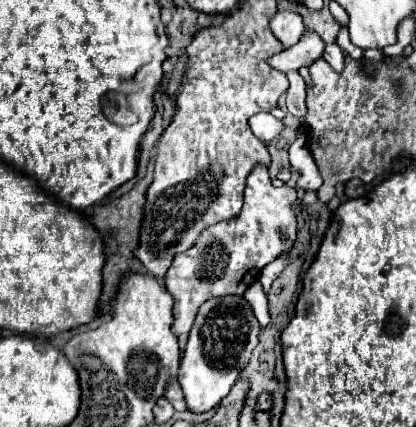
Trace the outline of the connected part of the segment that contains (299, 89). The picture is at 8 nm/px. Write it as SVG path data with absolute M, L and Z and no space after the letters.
M287 73L289 79L289 91L287 91L287 109L293 117L303 119L307 115L307 107L305 107L305 83L301 79L299 73Z

